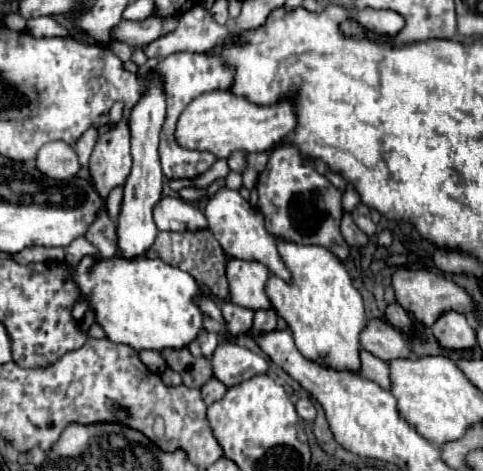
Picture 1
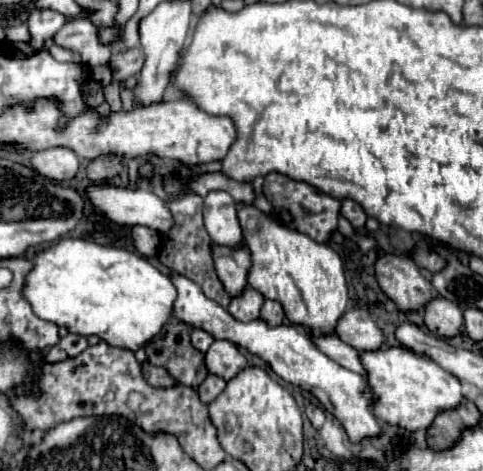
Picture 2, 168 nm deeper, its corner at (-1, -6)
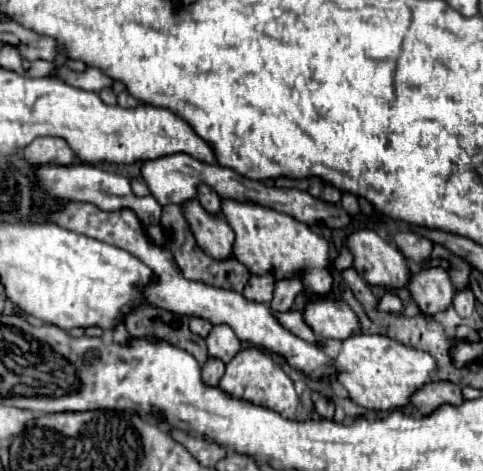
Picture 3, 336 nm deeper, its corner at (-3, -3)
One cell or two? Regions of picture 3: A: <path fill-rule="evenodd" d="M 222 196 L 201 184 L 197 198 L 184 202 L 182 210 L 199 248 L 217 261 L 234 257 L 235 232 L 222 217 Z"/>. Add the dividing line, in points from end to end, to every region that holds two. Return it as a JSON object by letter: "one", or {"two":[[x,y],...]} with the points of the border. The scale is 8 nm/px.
{"A":{"two":[[195,199],[212,215],[221,215]]}}

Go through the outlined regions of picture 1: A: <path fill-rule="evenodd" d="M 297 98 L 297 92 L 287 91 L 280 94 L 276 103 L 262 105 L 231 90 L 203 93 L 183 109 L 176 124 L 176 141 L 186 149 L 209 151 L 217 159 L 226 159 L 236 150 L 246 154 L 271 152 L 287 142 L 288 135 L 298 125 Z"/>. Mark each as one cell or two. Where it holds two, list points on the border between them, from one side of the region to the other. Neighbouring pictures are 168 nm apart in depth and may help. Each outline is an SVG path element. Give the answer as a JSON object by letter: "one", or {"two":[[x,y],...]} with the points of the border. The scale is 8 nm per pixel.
{"A":"one"}

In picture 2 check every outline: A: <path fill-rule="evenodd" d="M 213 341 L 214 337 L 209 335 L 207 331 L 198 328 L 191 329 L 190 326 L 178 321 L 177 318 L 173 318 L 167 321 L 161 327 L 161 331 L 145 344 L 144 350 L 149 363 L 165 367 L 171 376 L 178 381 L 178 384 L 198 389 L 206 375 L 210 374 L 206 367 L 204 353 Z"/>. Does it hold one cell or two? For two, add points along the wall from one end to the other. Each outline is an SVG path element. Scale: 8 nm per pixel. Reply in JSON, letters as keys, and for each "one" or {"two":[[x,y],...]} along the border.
{"A":{"two":[[191,329],[189,331],[191,343],[203,354]]}}

